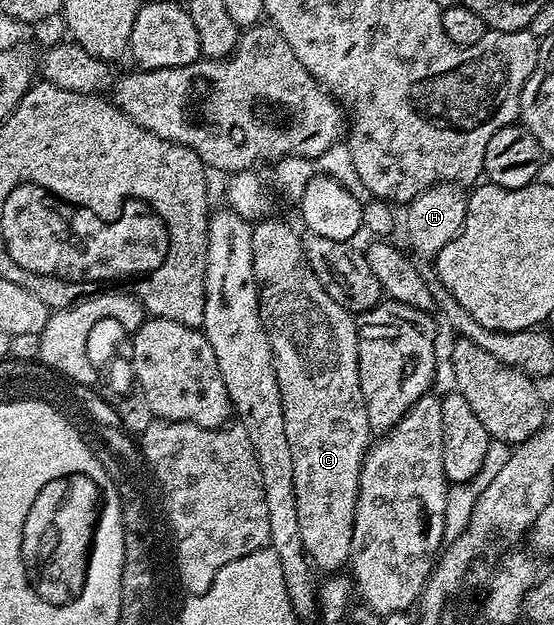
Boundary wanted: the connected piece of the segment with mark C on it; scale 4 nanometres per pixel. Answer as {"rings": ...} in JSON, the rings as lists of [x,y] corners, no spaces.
{"rings":[[[272,218],[253,224],[254,279],[259,286],[260,317],[274,354],[284,405],[284,430],[288,432],[288,445],[292,445],[292,465],[296,465],[296,517],[300,517],[300,537],[310,562],[319,572],[338,573],[350,562],[360,469],[372,442],[366,398],[360,389],[358,324],[355,316],[337,304],[317,280],[305,259],[299,233]]]}

